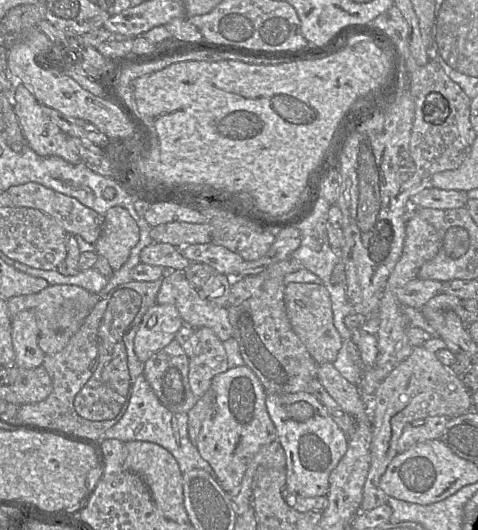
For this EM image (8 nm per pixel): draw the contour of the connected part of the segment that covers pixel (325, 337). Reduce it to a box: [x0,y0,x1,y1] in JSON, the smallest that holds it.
[284,283,343,365]

